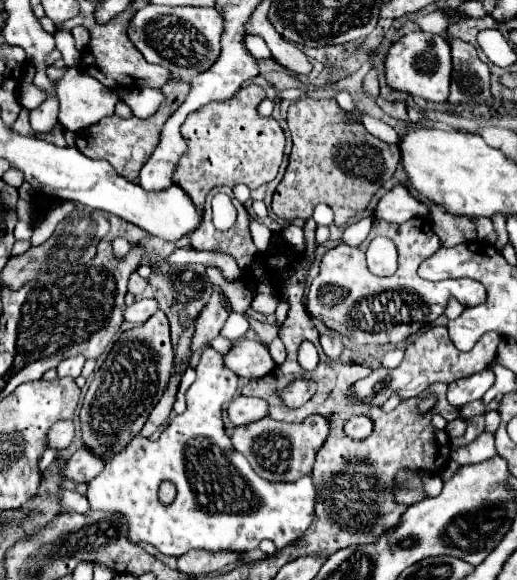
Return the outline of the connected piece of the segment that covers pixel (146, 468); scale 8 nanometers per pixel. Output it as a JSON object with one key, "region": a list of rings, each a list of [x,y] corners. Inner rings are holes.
{"region":[[[205,348],[195,372],[197,380],[187,390],[187,410],[171,420],[159,440],[151,442],[149,438],[143,438],[139,434],[127,444],[123,452],[107,462],[103,472],[87,484],[89,508],[125,516],[129,542],[147,542],[165,556],[179,558],[189,550],[249,552],[257,548],[261,540],[273,540],[281,550],[283,546],[299,540],[313,520],[317,498],[313,480],[311,476],[303,476],[297,482],[271,484],[259,478],[249,466],[247,458],[231,446],[231,440],[223,428],[223,404],[231,402],[239,378],[223,366],[221,354],[217,354],[213,348]],[[163,480],[171,480],[177,486],[177,498],[169,506],[163,506],[157,500],[157,488]]]}

